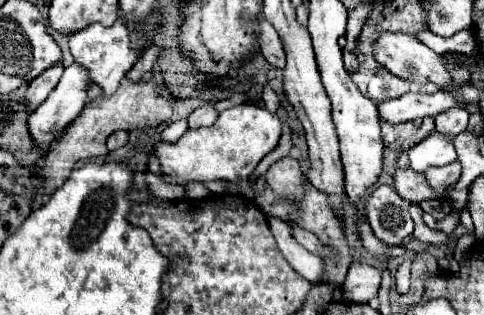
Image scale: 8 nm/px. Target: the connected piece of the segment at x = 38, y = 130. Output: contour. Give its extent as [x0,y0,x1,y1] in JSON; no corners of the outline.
[29,65,89,147]

